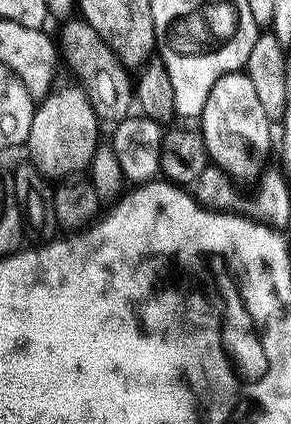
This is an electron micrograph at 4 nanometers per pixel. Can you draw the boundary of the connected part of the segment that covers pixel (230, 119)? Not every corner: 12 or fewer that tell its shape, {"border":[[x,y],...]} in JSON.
{"border":[[243,71],[209,89],[208,160],[232,180],[263,175],[273,120]]}

